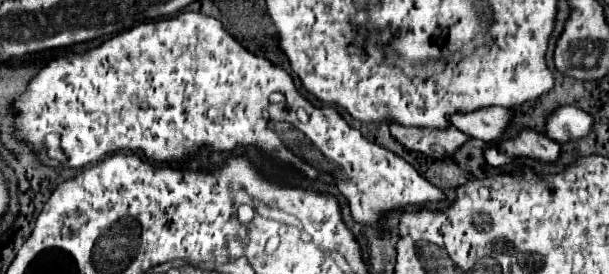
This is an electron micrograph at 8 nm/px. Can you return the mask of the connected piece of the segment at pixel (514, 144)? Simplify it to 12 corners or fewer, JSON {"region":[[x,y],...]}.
{"region":[[534,130],[484,150],[490,166],[558,162],[560,144]]}

